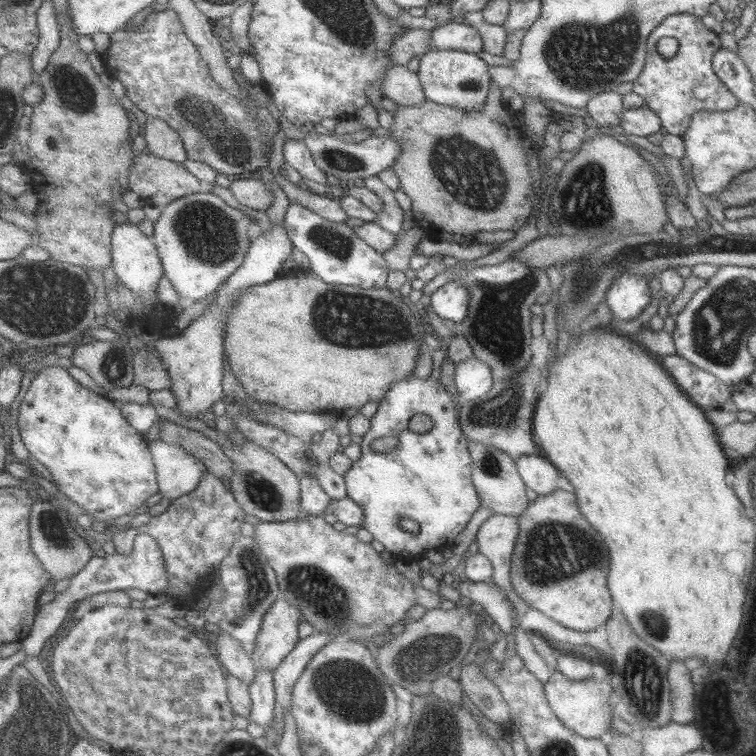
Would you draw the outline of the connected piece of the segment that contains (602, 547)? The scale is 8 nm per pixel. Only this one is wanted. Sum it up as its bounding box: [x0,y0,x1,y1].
[511,488,616,631]

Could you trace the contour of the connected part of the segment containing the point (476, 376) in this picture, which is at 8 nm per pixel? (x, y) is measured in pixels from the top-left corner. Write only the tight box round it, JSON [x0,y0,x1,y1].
[457,355,495,402]

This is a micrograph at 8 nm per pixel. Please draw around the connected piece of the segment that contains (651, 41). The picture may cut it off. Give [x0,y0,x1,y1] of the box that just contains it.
[633,14,739,135]

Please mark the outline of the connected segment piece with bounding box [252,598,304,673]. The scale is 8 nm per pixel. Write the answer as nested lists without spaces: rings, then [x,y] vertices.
[[[284,598],[276,602],[265,616],[257,649],[253,659],[260,668],[269,668],[275,673],[277,668],[297,649],[300,644],[300,622],[304,620],[300,607],[286,602]]]

